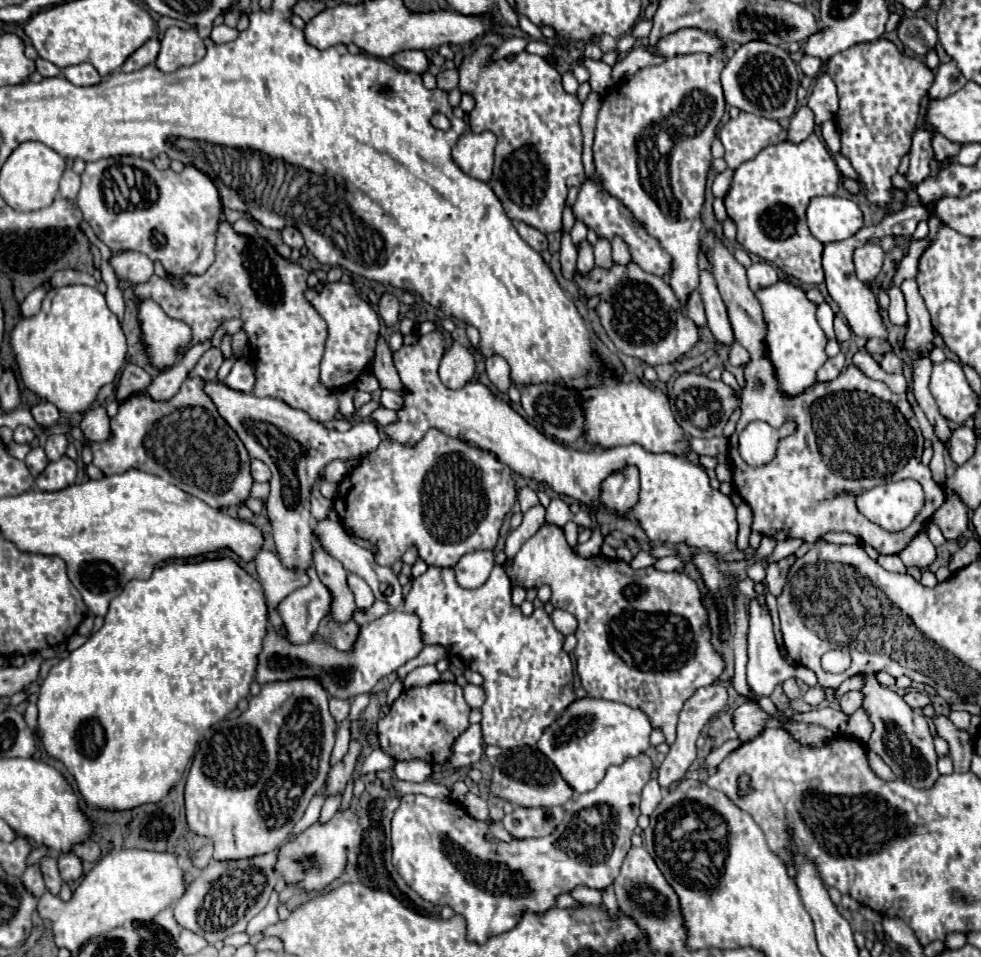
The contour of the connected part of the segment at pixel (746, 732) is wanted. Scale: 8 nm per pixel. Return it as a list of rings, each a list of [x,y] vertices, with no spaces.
[[[746,699],[740,707],[736,707],[732,723],[740,741],[750,741],[764,729],[776,727],[776,719],[772,719],[756,699]]]

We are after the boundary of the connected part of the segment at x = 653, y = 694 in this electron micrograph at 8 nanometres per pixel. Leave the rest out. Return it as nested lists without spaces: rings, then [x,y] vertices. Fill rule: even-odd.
[[[544,523],[524,545],[522,549],[518,551],[518,555],[514,557],[514,563],[510,567],[504,567],[508,577],[510,579],[516,579],[522,587],[530,589],[530,587],[542,587],[542,585],[550,585],[552,587],[552,605],[554,609],[564,609],[568,613],[572,613],[576,619],[578,619],[578,629],[576,629],[576,637],[578,637],[578,645],[574,649],[574,655],[576,655],[576,669],[578,669],[578,675],[582,679],[582,687],[588,691],[590,697],[600,697],[600,699],[608,699],[608,701],[618,701],[618,703],[624,703],[628,707],[634,707],[634,709],[640,709],[644,711],[652,721],[654,721],[654,727],[660,729],[666,737],[666,743],[672,745],[674,739],[676,739],[676,721],[678,721],[678,713],[680,709],[684,707],[684,703],[694,695],[696,689],[700,687],[706,687],[706,685],[712,685],[716,683],[718,675],[722,673],[724,669],[724,661],[722,657],[712,649],[712,643],[710,643],[710,629],[708,629],[708,621],[706,621],[706,609],[702,605],[702,595],[700,595],[700,589],[696,585],[696,581],[692,581],[688,575],[680,573],[680,571],[672,571],[672,573],[662,573],[662,571],[656,571],[654,567],[646,567],[646,569],[640,569],[640,571],[634,571],[628,563],[624,561],[610,561],[610,559],[604,559],[604,557],[590,557],[590,559],[582,559],[578,557],[572,547],[566,543],[564,539],[564,533],[560,527],[556,525],[550,525],[550,523]]]

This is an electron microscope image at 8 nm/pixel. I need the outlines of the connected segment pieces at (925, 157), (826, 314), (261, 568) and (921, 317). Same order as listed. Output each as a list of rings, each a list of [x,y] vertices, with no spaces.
[[[920,129],[914,133],[912,149],[910,149],[910,167],[906,173],[906,179],[910,181],[912,187],[922,183],[930,175],[930,163],[934,159],[930,141],[932,141],[932,133],[928,133],[928,129]]]
[[[822,303],[822,305],[818,305],[818,323],[820,323],[820,327],[822,327],[822,331],[826,333],[826,337],[828,339],[834,339],[836,335],[834,335],[834,327],[832,327],[832,321],[834,321],[834,311],[830,309],[830,305],[828,303]]]
[[[260,551],[256,555],[254,563],[258,569],[258,579],[264,587],[266,601],[268,601],[270,623],[274,629],[282,631],[282,619],[276,613],[276,605],[286,595],[296,591],[298,587],[307,585],[310,578],[305,573],[288,573],[288,569],[284,569],[284,565],[280,565],[280,559],[276,557],[276,553],[270,553],[270,551]]]
[[[908,279],[900,285],[906,297],[906,311],[908,311],[908,333],[902,343],[902,349],[914,351],[918,355],[926,355],[928,349],[934,347],[934,329],[928,317],[928,309],[916,289],[916,281]]]

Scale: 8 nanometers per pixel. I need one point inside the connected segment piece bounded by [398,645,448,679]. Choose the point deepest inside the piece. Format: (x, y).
(431, 653)

